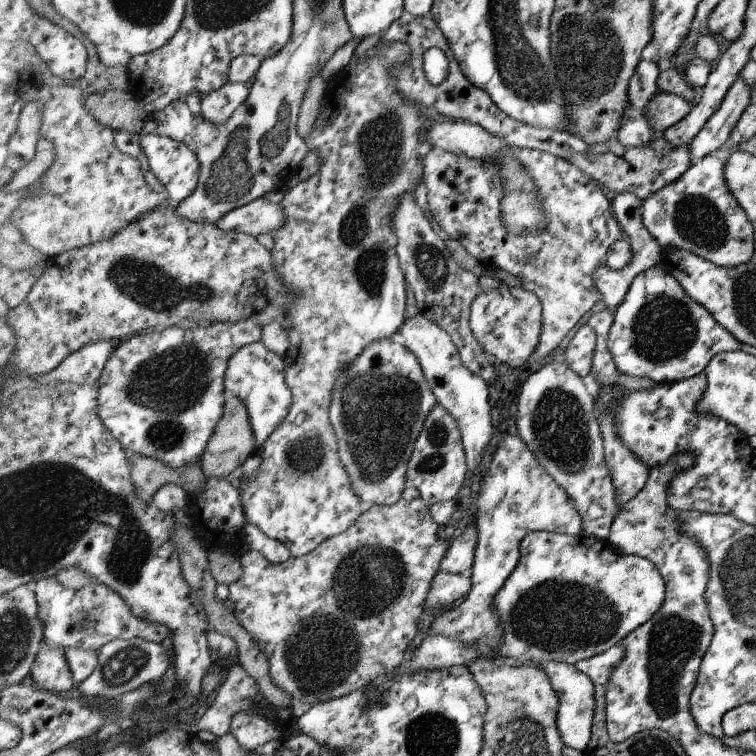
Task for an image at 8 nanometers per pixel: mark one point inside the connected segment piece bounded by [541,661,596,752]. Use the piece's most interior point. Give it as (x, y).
(575, 691)

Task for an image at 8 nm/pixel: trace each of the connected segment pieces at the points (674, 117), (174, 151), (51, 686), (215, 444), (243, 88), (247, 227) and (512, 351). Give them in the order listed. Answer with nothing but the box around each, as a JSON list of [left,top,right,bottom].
[[646,92,692,134],[141,132,203,205],[32,644,77,693],[203,395,258,478],[202,82,249,124],[218,200,285,236],[469,284,542,368]]

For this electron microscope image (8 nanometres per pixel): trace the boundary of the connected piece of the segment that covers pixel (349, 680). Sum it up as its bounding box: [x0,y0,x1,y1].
[228,485,448,706]

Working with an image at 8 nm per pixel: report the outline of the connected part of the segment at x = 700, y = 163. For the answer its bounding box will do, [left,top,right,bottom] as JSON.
[641,153,754,268]

